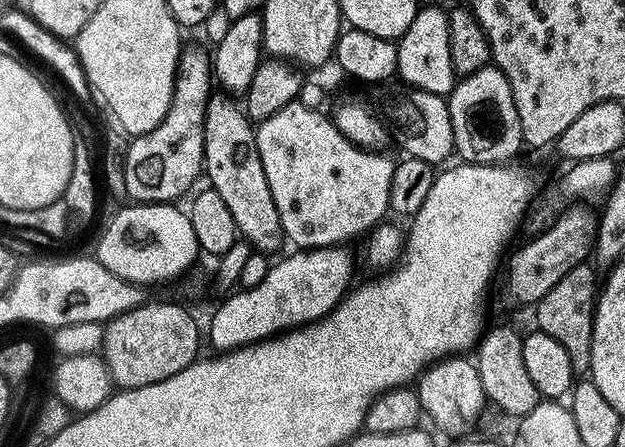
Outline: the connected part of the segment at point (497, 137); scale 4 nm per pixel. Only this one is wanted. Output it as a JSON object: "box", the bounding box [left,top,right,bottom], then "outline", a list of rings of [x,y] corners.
{"box":[448,66,523,164],"outline":[[[486,66],[475,70],[475,74],[460,77],[448,93],[449,117],[453,131],[453,147],[456,155],[467,164],[505,164],[514,159],[520,148],[523,148],[519,110],[515,110],[515,98],[511,94],[511,82],[496,66]]]}

